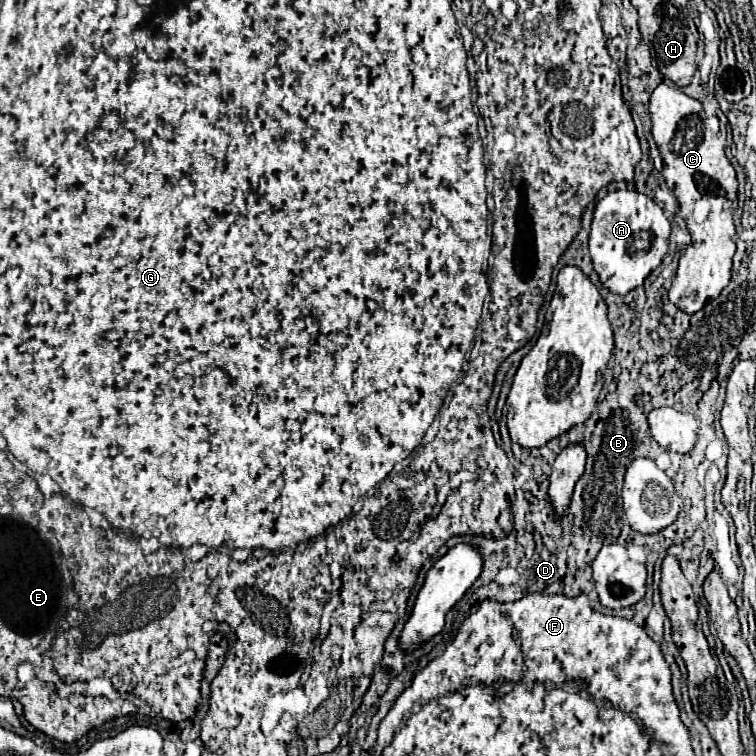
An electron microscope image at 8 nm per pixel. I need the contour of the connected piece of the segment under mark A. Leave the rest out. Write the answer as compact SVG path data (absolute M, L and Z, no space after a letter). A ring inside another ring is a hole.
M612 190L598 200L594 208L592 230L588 236L594 270L608 290L626 294L642 286L644 278L660 266L668 252L668 238L670 220L652 198L636 190Z

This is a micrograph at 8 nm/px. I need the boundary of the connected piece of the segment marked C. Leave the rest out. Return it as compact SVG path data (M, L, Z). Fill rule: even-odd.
M660 84L650 96L650 118L652 136L664 160L662 176L678 198L680 214L692 236L672 280L670 302L682 312L694 314L708 300L716 300L730 282L732 256L736 252L736 228L732 222L732 214L738 208L736 170L724 154L726 126L716 116L708 116L702 104L682 90Z

